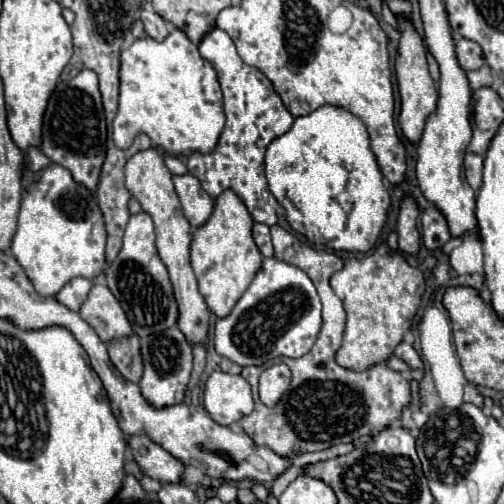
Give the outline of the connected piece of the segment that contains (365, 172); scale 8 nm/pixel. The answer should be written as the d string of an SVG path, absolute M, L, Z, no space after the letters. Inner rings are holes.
M325 104L307 116L297 116L291 130L267 146L265 176L269 192L285 208L289 226L309 242L347 252L367 252L375 246L381 228L385 226L391 198L383 184L375 154L369 148L367 128L349 110Z

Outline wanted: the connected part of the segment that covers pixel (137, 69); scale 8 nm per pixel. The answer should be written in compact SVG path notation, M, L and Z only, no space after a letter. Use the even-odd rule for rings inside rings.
M173 30L163 42L143 36L129 48L123 48L119 82L121 110L113 120L113 138L119 148L129 148L137 134L147 134L155 146L171 156L183 156L187 148L203 148L203 152L215 148L215 140L219 140L219 132L223 130L223 108L219 108L223 96L219 96L219 84L215 84L211 64L199 56L197 46L191 44L183 30Z

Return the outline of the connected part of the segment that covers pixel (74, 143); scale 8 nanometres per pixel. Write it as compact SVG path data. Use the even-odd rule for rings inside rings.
M81 70L73 80L59 82L53 90L43 114L41 152L55 164L67 168L73 180L85 186L91 194L97 190L101 166L107 154L105 114L101 106L99 82L93 70Z

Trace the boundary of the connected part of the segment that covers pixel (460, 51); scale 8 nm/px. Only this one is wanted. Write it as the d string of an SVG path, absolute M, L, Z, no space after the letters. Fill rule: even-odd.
M457 38L455 42L455 52L457 52L457 60L459 60L459 66L463 70L477 70L483 66L483 52L481 52L481 46L473 40L467 40L467 38Z

